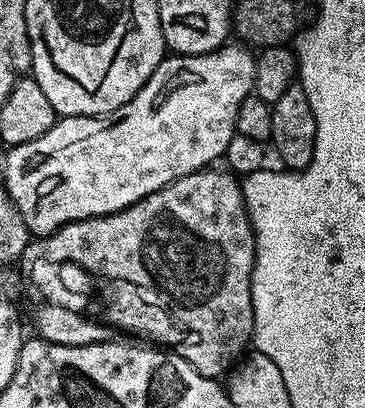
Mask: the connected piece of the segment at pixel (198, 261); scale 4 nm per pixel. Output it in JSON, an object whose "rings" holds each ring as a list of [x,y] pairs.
{"rings":[[[209,167],[193,172],[161,188],[156,194],[148,194],[148,198],[140,198],[140,202],[116,214],[65,224],[51,236],[34,238],[30,242],[34,245],[34,256],[50,256],[50,266],[74,263],[94,278],[107,276],[110,280],[118,280],[114,282],[125,282],[130,286],[138,280],[139,264],[162,291],[161,299],[180,327],[189,335],[191,332],[196,336],[192,350],[202,356],[191,355],[189,362],[198,373],[210,379],[221,377],[224,371],[227,373],[231,369],[230,364],[241,354],[242,347],[249,345],[254,335],[254,307],[250,293],[254,231],[239,177],[229,170],[214,171],[213,167]]]}

